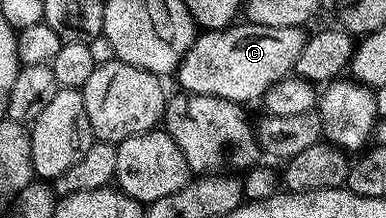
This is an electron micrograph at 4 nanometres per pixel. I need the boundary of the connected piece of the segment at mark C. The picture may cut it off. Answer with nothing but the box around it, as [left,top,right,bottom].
[178,22,309,105]

